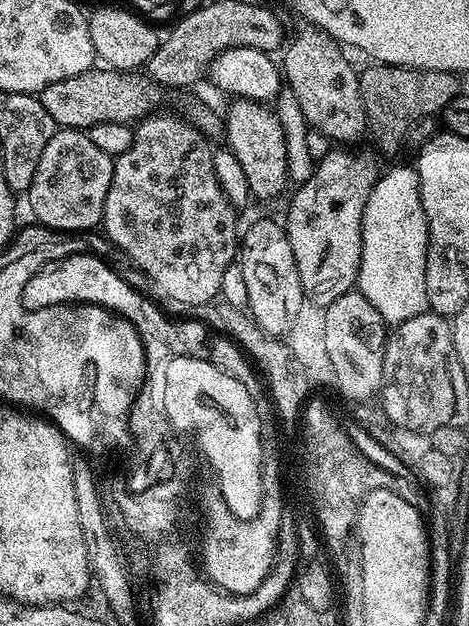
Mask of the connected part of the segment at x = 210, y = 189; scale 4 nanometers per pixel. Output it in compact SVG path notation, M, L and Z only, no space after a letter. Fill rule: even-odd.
M155 112L148 118L142 119L141 122L134 126L134 143L128 152L124 152L119 158L113 159L114 171L112 172L111 187L108 188L107 199L104 201L104 210L101 229L107 238L114 245L119 246L122 251L144 273L158 285L159 291L163 295L167 294L170 298L175 298L182 306L202 306L213 303L220 295L220 280L224 280L224 268L228 268L236 258L236 251L240 246L240 226L238 230L235 207L231 206L224 192L221 190L220 180L217 179L216 172L213 171L213 154L211 139L205 138L196 127L192 125L185 117L177 118L174 114L162 114Z

